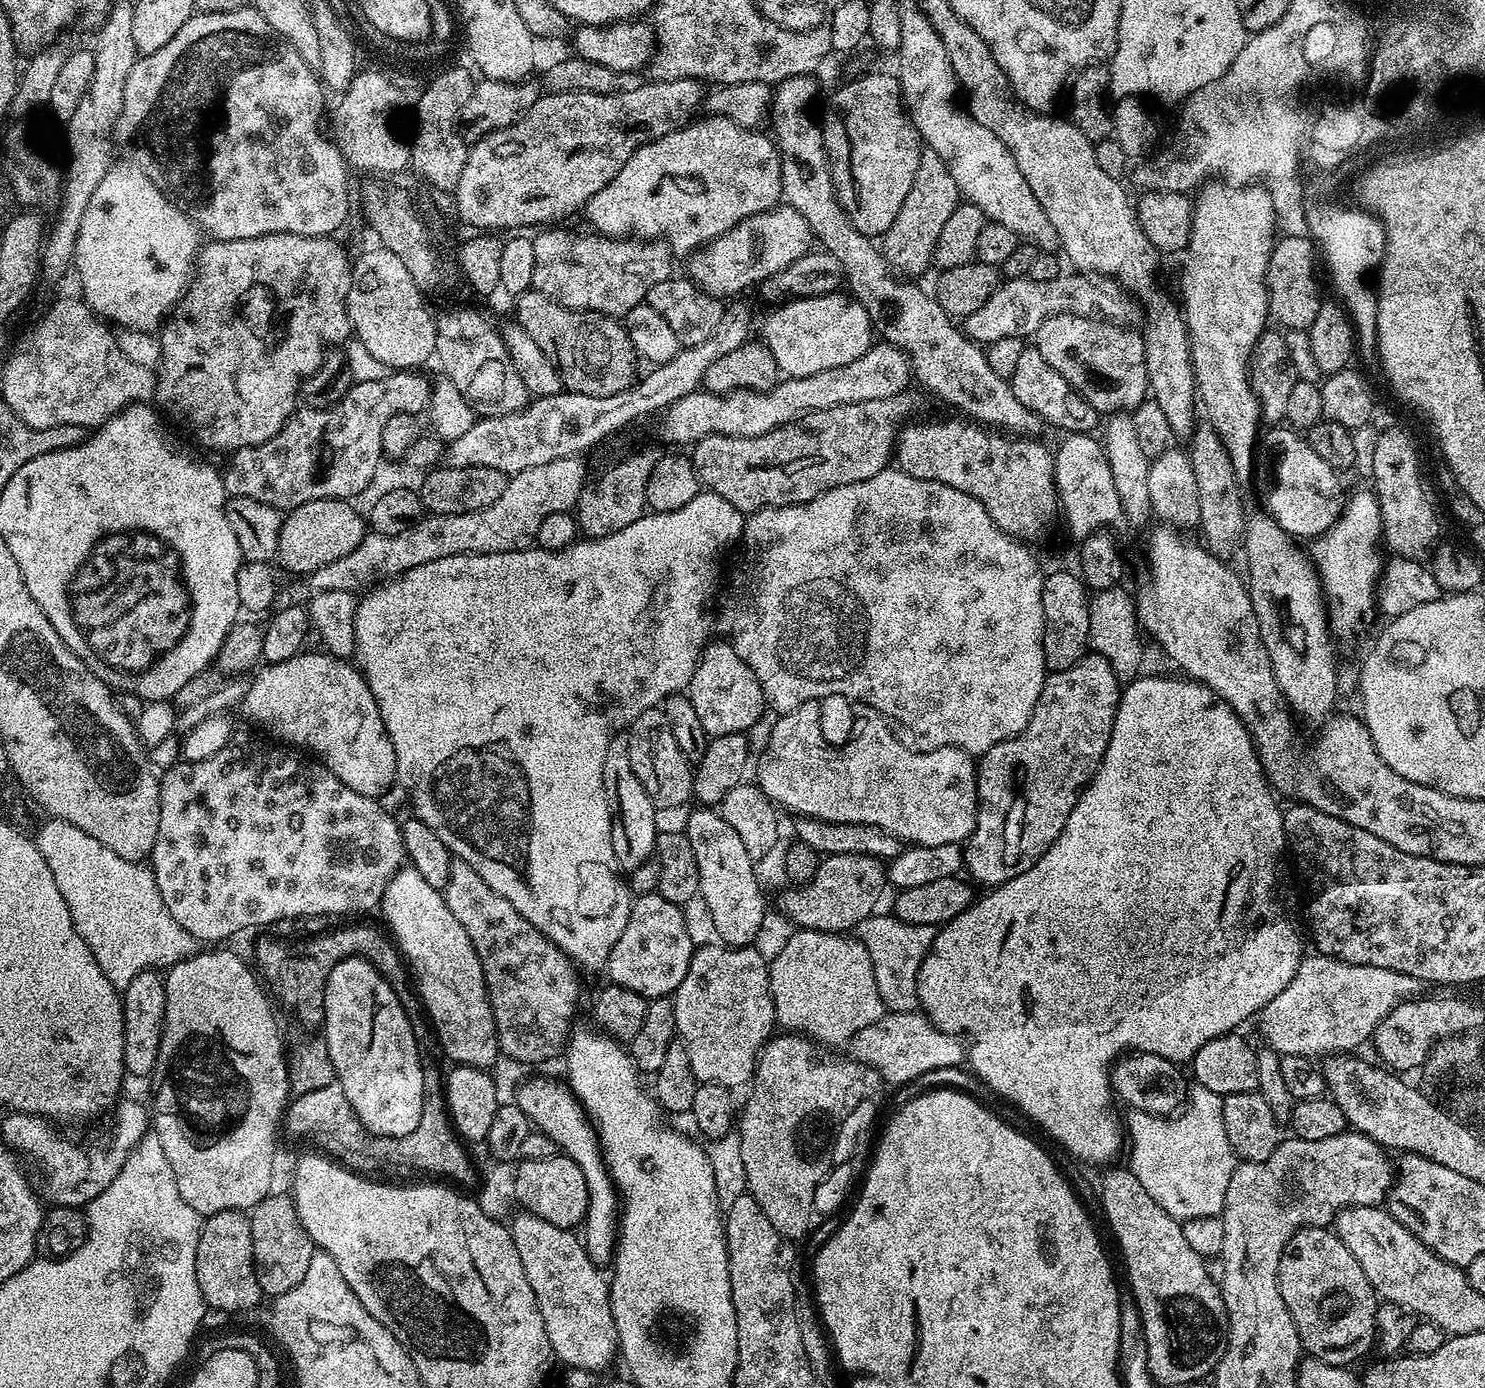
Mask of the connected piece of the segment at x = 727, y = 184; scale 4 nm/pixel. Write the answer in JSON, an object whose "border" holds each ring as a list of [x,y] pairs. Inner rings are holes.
{"border":[[[708,114],[705,117],[705,120],[697,119],[685,128],[679,128],[678,131],[666,134],[662,138],[641,143],[636,151],[633,152],[632,157],[626,162],[626,166],[622,166],[622,170],[618,170],[616,177],[605,188],[598,190],[598,194],[594,194],[588,199],[588,203],[582,209],[582,216],[585,216],[593,224],[589,225],[599,235],[613,238],[659,240],[667,244],[677,257],[681,256],[681,258],[684,258],[695,252],[697,248],[704,247],[711,240],[717,240],[719,236],[729,232],[738,222],[742,222],[759,212],[764,212],[768,208],[775,208],[781,203],[782,197],[780,191],[782,190],[782,178],[780,177],[780,152],[775,146],[773,137],[768,134],[763,136],[760,130],[744,127],[723,114]]]}

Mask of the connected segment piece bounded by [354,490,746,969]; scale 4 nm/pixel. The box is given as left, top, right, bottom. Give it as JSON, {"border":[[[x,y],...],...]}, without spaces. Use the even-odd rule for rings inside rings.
{"border":[[[701,490],[697,492],[694,498],[690,498],[690,502],[686,502],[686,506],[682,506],[682,510],[674,510],[673,512],[649,511],[647,514],[638,517],[634,522],[630,522],[630,526],[626,526],[614,534],[599,538],[581,539],[568,548],[564,548],[561,552],[547,552],[542,547],[529,546],[522,552],[482,552],[474,556],[438,558],[434,562],[426,562],[422,566],[416,566],[414,570],[403,572],[399,578],[392,578],[383,584],[375,585],[359,597],[354,614],[354,634],[356,635],[354,660],[358,665],[360,675],[364,677],[374,694],[374,702],[378,702],[378,710],[382,714],[386,734],[394,746],[396,779],[399,787],[404,787],[408,791],[409,798],[412,799],[412,808],[416,811],[413,812],[415,819],[426,822],[426,826],[430,826],[430,830],[434,830],[434,834],[438,834],[438,838],[442,838],[442,842],[455,859],[470,862],[470,866],[474,866],[474,870],[478,870],[478,874],[482,874],[482,882],[486,882],[486,886],[490,886],[490,890],[502,894],[502,898],[506,898],[506,902],[510,902],[510,906],[514,906],[514,910],[518,910],[518,914],[522,914],[522,918],[526,918],[526,922],[530,922],[530,926],[534,926],[547,940],[556,943],[567,954],[568,959],[581,969],[603,969],[607,965],[608,955],[614,946],[614,942],[618,942],[622,930],[626,930],[626,922],[634,899],[629,885],[622,875],[620,863],[616,861],[614,846],[612,845],[612,809],[608,802],[608,795],[604,793],[604,779],[602,778],[602,766],[606,763],[606,750],[610,750],[610,742],[615,736],[631,729],[632,723],[638,718],[638,714],[663,705],[668,696],[683,693],[687,689],[688,683],[694,678],[694,670],[698,666],[700,655],[704,653],[706,641],[709,639],[707,636],[708,628],[710,632],[710,624],[709,621],[708,624],[704,621],[704,607],[707,606],[708,595],[712,592],[712,580],[716,580],[720,576],[720,555],[727,550],[728,543],[731,540],[736,542],[743,537],[745,519],[745,513],[739,512],[734,506],[730,506],[730,502],[726,502],[726,498],[707,490]]]}

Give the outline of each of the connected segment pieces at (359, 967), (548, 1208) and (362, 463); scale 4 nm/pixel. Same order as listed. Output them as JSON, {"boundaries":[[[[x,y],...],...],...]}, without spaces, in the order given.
{"boundaries":[[[[351,956],[330,970],[330,978],[326,982],[322,1033],[333,1062],[335,1083],[342,1094],[346,1094],[346,1102],[352,1108],[352,1115],[360,1120],[363,1131],[373,1136],[410,1134],[422,1118],[424,1105],[424,1066],[420,1048],[416,1045],[419,1044],[418,1038],[396,992],[369,960]]],[[[557,1154],[541,1160],[521,1159],[515,1165],[515,1175],[513,1194],[515,1203],[520,1204],[523,1211],[533,1212],[546,1222],[569,1230],[583,1221],[588,1209],[586,1180],[582,1178],[582,1170],[567,1156]]],[[[392,370],[378,381],[353,383],[340,401],[324,409],[297,407],[282,430],[274,434],[274,438],[253,448],[240,448],[231,453],[229,460],[232,461],[229,462],[228,469],[223,469],[222,472],[225,493],[228,496],[254,498],[258,502],[266,502],[266,506],[281,510],[291,510],[315,500],[351,501],[352,496],[371,486],[372,479],[380,468],[380,460],[384,456],[382,430],[386,430],[386,422],[390,422],[394,414],[420,414],[429,407],[433,385],[420,374],[416,370]]]]}

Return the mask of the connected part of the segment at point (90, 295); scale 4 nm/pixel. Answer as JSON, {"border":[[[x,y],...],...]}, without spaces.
{"border":[[[131,162],[113,163],[106,178],[98,182],[98,190],[94,190],[94,198],[90,198],[90,206],[86,206],[86,214],[82,214],[82,226],[78,230],[74,268],[80,271],[83,299],[97,316],[113,325],[155,333],[190,283],[198,255],[196,235],[198,229],[191,218],[178,210],[158,190],[158,186],[146,178],[138,165]]]}

